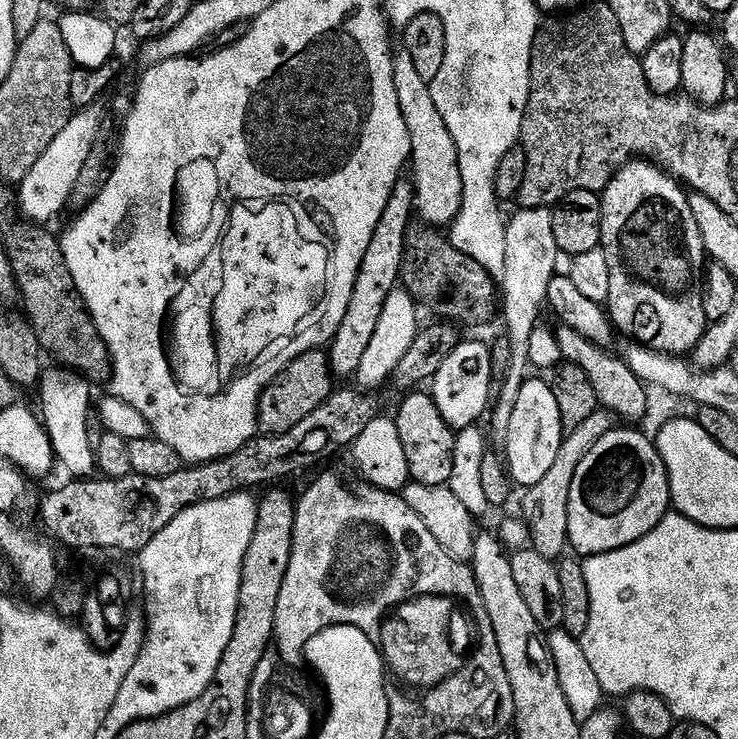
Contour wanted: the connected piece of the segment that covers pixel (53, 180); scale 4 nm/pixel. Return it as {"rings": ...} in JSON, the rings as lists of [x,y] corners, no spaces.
{"rings":[[[100,104],[79,109],[69,118],[66,126],[62,126],[58,138],[46,146],[46,154],[34,162],[34,170],[30,170],[30,174],[26,174],[18,186],[18,208],[23,219],[44,226],[49,223],[47,220],[54,219],[64,207],[69,207],[74,182],[78,182],[78,174],[82,174],[86,158],[90,158],[90,150],[94,150],[94,142],[102,134],[102,125],[105,123],[102,109]]]}

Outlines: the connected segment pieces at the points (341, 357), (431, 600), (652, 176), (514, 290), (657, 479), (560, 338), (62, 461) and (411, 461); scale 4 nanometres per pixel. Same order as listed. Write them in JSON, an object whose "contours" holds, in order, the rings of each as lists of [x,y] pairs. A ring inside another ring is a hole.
{"contours":[[[[401,178],[397,180],[386,202],[386,210],[382,210],[382,218],[378,218],[378,226],[374,226],[374,238],[362,258],[360,273],[354,282],[354,294],[350,294],[350,306],[346,306],[346,315],[342,317],[327,349],[333,377],[355,377],[358,366],[362,366],[362,357],[366,350],[370,350],[374,330],[378,330],[378,318],[382,318],[382,306],[386,306],[386,298],[390,298],[390,294],[397,291],[401,283],[400,271],[406,254],[406,234],[409,226],[414,223],[415,212],[415,187],[407,179]]],[[[422,596],[397,607],[381,625],[378,642],[381,653],[389,668],[406,683],[420,687],[420,690],[434,688],[442,681],[448,680],[461,668],[463,657],[454,648],[450,630],[454,618],[455,601],[449,596]]],[[[629,162],[616,173],[602,193],[602,234],[600,247],[610,266],[610,294],[606,311],[615,329],[629,332],[637,344],[683,357],[698,346],[708,331],[704,289],[706,287],[706,253],[698,222],[690,214],[689,193],[668,173],[647,162]]],[[[520,208],[517,213],[506,224],[506,270],[502,277],[502,316],[504,312],[504,324],[508,327],[508,369],[490,412],[492,428],[500,438],[508,435],[518,394],[525,380],[529,379],[530,338],[541,323],[540,311],[545,311],[548,304],[547,287],[558,272],[556,259],[562,256],[558,242],[554,240],[552,208]]],[[[628,428],[607,432],[578,462],[568,507],[568,542],[577,557],[606,554],[638,542],[673,507],[667,468],[659,450],[651,439]]],[[[560,326],[555,329],[558,346],[561,347],[563,359],[569,364],[576,364],[582,370],[586,370],[586,378],[590,378],[590,386],[594,386],[594,394],[598,394],[598,402],[603,411],[611,412],[613,417],[624,419],[624,422],[632,422],[628,420],[640,420],[648,412],[648,392],[649,389],[637,378],[634,370],[630,370],[627,359],[611,356],[607,347],[600,347],[588,338],[583,337],[578,330]]],[[[63,366],[49,367],[42,373],[38,383],[38,391],[40,390],[40,410],[38,409],[38,412],[42,417],[43,428],[48,432],[59,467],[64,467],[70,474],[68,476],[72,478],[88,478],[97,471],[96,450],[90,442],[90,434],[88,433],[90,427],[88,411],[91,408],[93,411],[94,408],[94,400],[92,404],[92,388],[93,385],[86,377],[72,371],[71,368]]],[[[412,390],[403,398],[400,409],[394,413],[398,426],[398,438],[402,438],[402,450],[406,450],[406,462],[412,480],[422,486],[447,486],[450,474],[454,474],[454,446],[456,432],[442,418],[434,399],[427,391]]]]}

